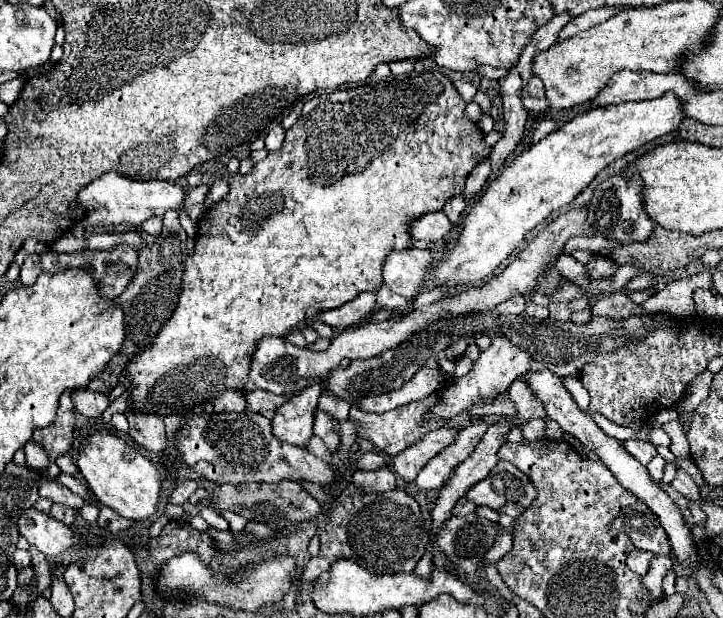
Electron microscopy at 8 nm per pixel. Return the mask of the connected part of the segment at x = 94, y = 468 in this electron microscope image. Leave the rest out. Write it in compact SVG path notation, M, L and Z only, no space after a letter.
M96 431L86 437L80 445L76 465L98 501L118 511L118 515L126 519L148 519L156 511L156 501L160 495L158 469L118 435Z

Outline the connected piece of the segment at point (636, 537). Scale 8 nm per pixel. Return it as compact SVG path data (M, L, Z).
M640 503L640 515L636 515L636 517L618 515L614 519L612 527L618 531L624 531L632 539L636 549L652 551L656 555L672 553L666 531L662 529L662 525L658 523L658 517L650 511L650 507L646 503Z

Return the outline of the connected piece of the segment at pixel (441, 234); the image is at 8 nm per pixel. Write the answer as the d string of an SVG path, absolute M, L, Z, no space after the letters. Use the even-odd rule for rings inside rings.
M438 211L438 213L428 213L422 219L416 219L410 227L410 235L414 239L436 243L442 241L450 233L450 229L452 229L450 219L444 215L444 211Z

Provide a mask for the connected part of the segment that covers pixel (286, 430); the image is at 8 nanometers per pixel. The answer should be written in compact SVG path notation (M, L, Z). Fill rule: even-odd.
M314 383L276 409L272 427L274 427L274 437L278 441L298 445L298 447L308 445L312 437L314 411L316 411L320 393L322 393L322 387Z

